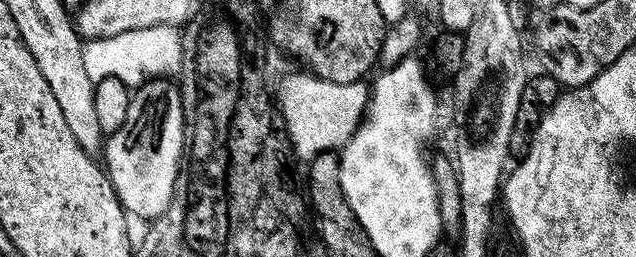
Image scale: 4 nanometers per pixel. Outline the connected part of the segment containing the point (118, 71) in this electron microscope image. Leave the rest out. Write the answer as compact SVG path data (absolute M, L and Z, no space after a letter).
M157 25L147 29L127 30L111 38L86 40L82 44L83 65L94 84L105 79L122 80L128 87L142 86L154 75L178 76L182 67L180 28Z

